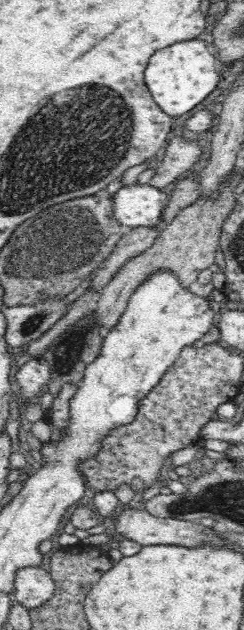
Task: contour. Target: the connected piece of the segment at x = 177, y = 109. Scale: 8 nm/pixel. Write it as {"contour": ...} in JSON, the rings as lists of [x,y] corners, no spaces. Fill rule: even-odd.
{"contour":[[[198,38],[191,41],[177,41],[175,45],[157,51],[147,69],[145,81],[151,96],[161,110],[173,117],[180,117],[194,109],[219,85],[219,73],[215,69],[215,55],[207,49],[207,43]]]}

